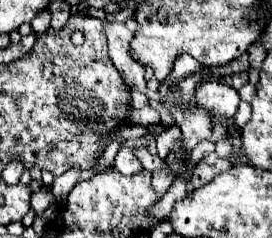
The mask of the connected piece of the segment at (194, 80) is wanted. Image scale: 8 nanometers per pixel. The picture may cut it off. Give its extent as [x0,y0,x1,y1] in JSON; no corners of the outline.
[159,54,243,152]

